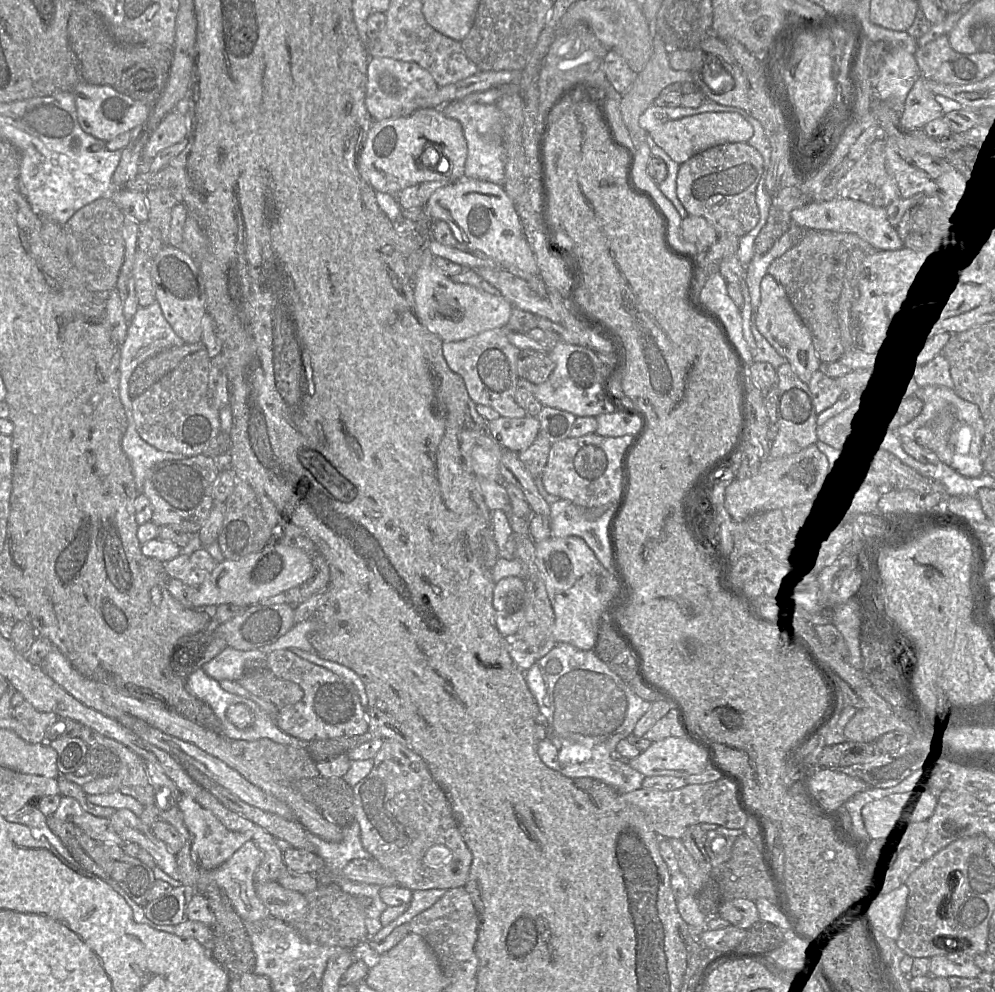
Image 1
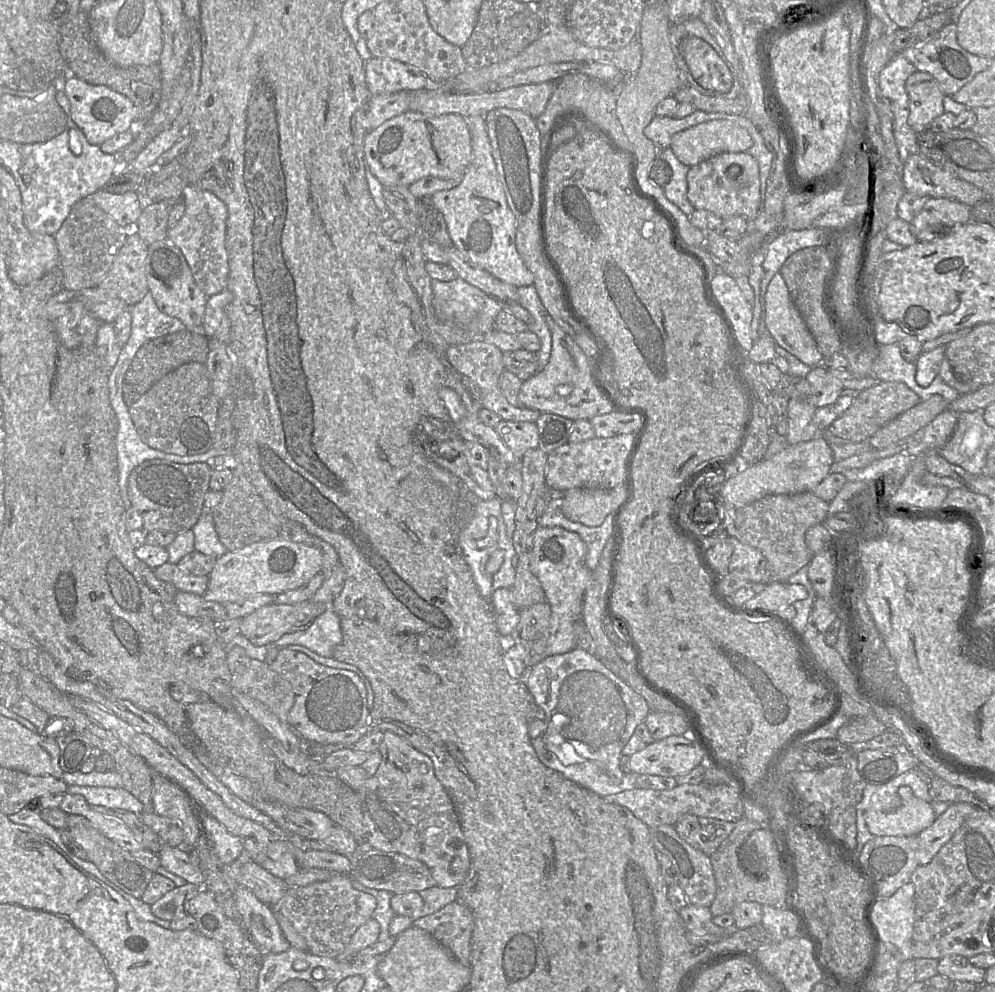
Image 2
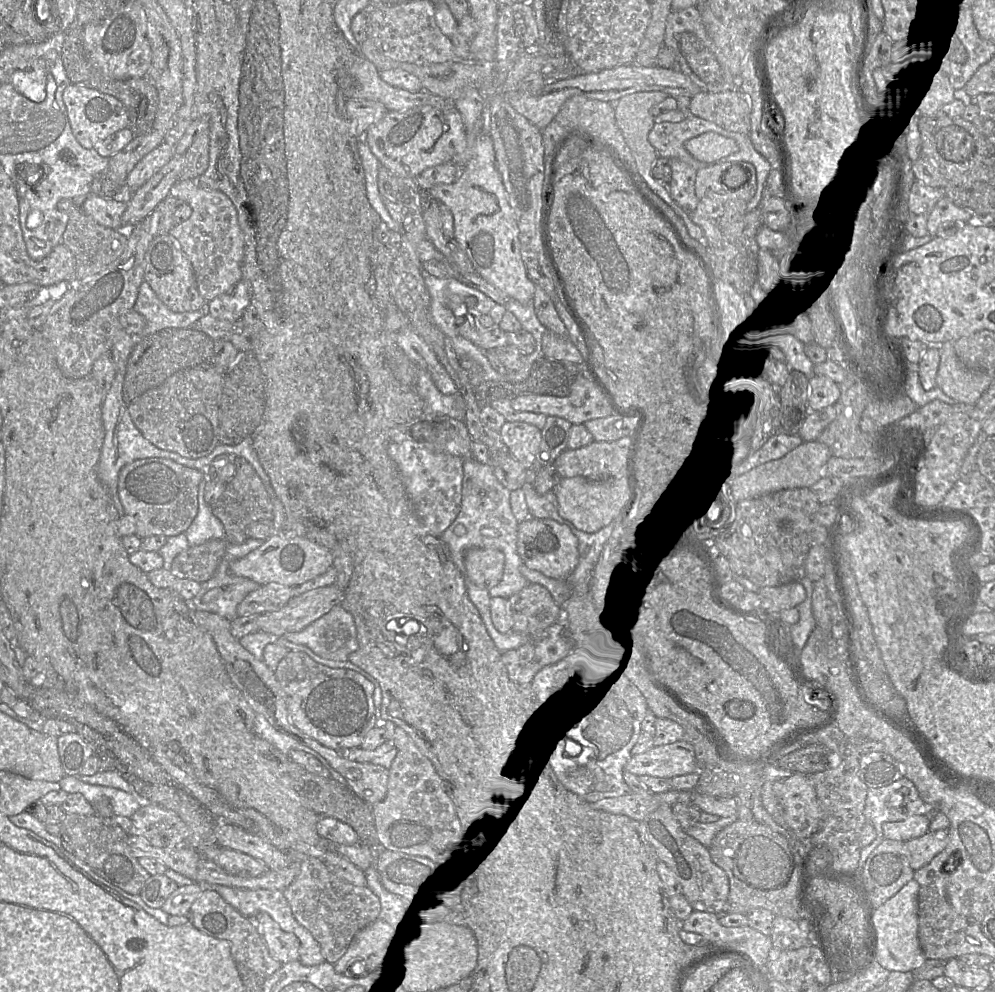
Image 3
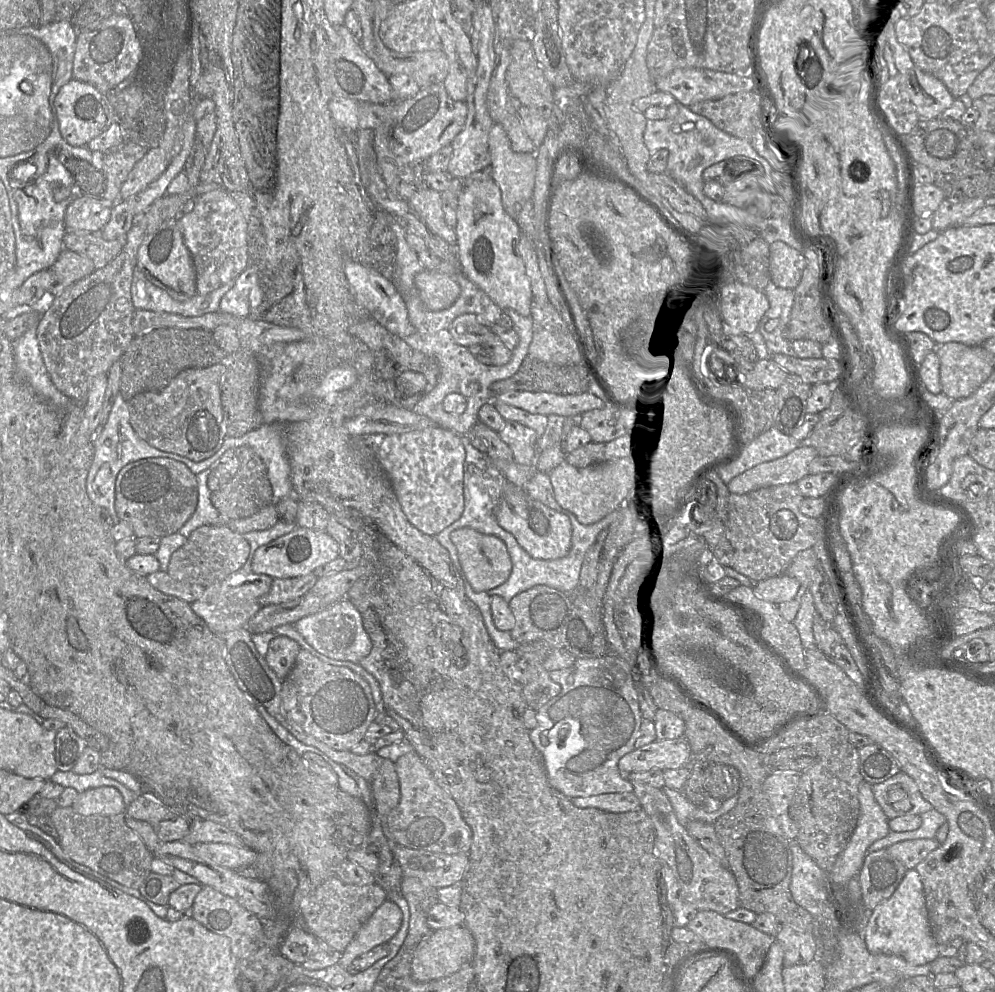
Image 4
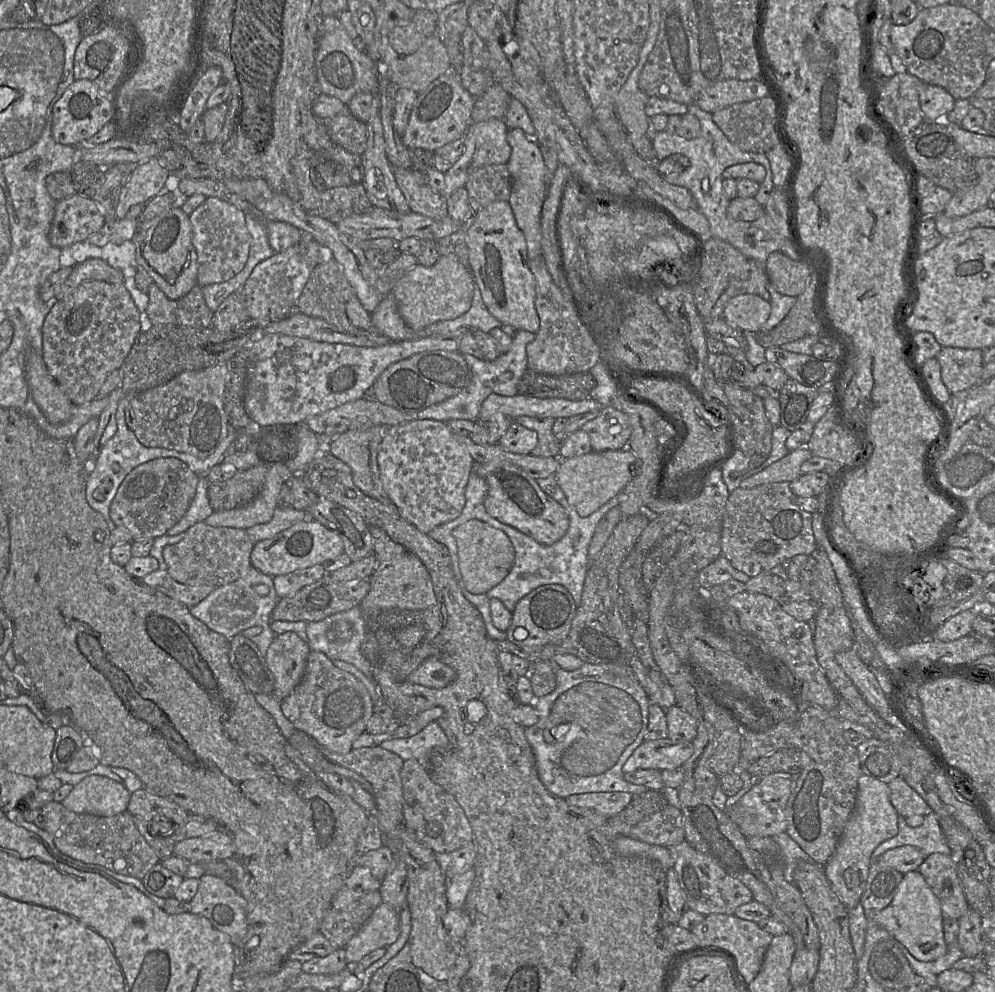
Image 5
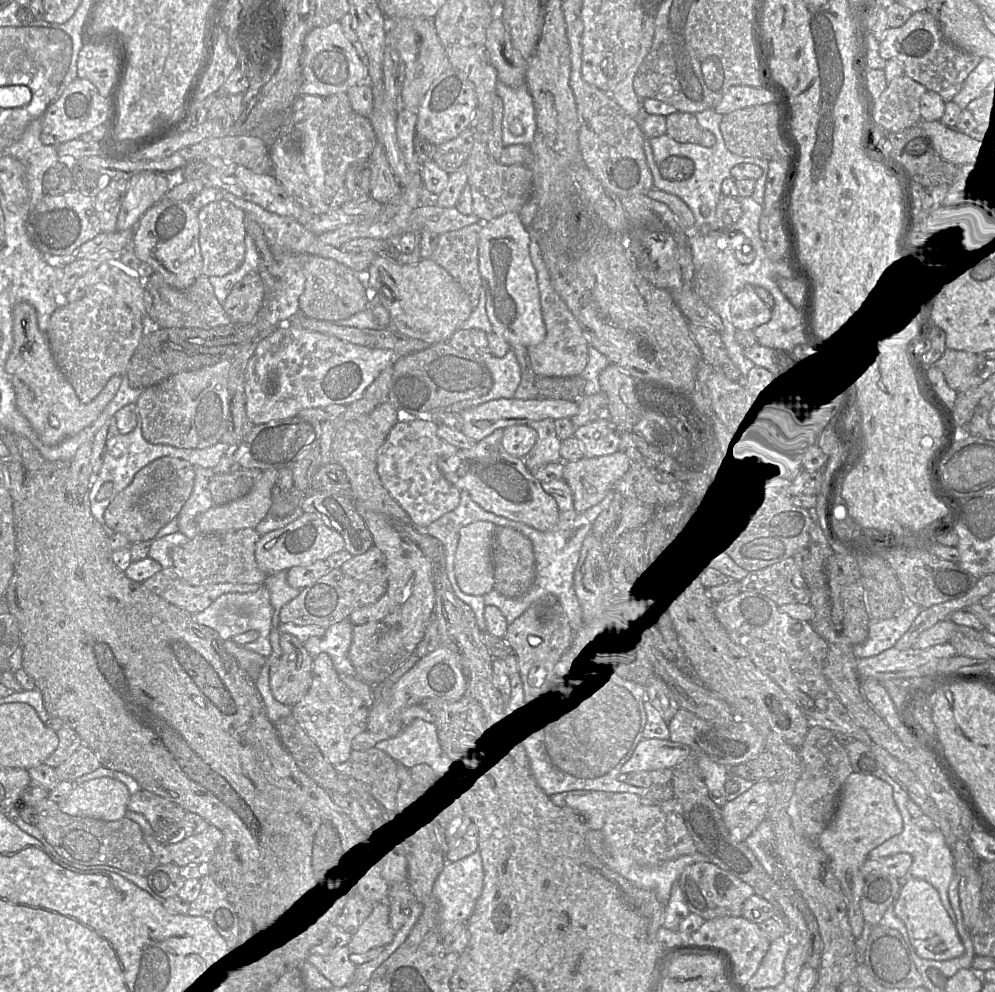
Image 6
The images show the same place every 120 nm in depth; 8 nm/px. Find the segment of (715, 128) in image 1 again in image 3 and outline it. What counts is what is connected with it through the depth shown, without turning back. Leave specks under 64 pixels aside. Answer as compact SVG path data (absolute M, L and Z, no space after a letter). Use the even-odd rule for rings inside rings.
M711 131L687 140L684 146L695 159L707 164L716 163L738 151L734 139Z

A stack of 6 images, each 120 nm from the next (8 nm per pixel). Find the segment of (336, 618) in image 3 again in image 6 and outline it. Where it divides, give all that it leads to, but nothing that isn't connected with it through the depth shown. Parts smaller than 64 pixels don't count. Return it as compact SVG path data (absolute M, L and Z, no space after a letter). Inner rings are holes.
M347 618L328 627L324 636L312 636L303 645L312 658L315 658L321 653L328 654L335 670L340 675L356 677L356 671L348 658L352 632L352 624Z

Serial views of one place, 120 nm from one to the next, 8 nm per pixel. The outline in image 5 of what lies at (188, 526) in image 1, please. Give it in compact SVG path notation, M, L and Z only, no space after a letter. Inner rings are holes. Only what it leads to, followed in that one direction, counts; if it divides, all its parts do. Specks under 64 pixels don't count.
M174 457L155 458L132 469L120 484L110 505L109 516L115 526L129 531L133 541L166 535L185 515L200 475Z

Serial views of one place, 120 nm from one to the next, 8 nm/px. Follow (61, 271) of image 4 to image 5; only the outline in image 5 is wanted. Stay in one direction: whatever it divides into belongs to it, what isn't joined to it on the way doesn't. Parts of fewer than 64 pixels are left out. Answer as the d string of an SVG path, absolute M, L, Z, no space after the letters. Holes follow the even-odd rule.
M99 258L88 259L72 268L69 277L55 291L58 300L71 295L86 280L100 280L113 284L124 281L123 272Z

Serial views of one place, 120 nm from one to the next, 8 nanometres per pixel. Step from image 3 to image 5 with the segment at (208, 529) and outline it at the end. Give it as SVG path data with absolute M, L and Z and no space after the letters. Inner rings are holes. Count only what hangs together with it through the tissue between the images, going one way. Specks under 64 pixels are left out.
M200 475L196 493L188 510L178 523L167 531L166 535L175 536L186 532L191 526L203 522L214 512L208 499L209 485L207 476Z

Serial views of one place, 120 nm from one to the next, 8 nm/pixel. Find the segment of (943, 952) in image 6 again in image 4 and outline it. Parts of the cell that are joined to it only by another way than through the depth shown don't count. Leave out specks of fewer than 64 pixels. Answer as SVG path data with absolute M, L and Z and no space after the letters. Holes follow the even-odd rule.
M909 869L893 895L866 915L868 923L863 937L871 953L897 955L916 966L930 964L940 956L928 918L923 883L916 869Z

